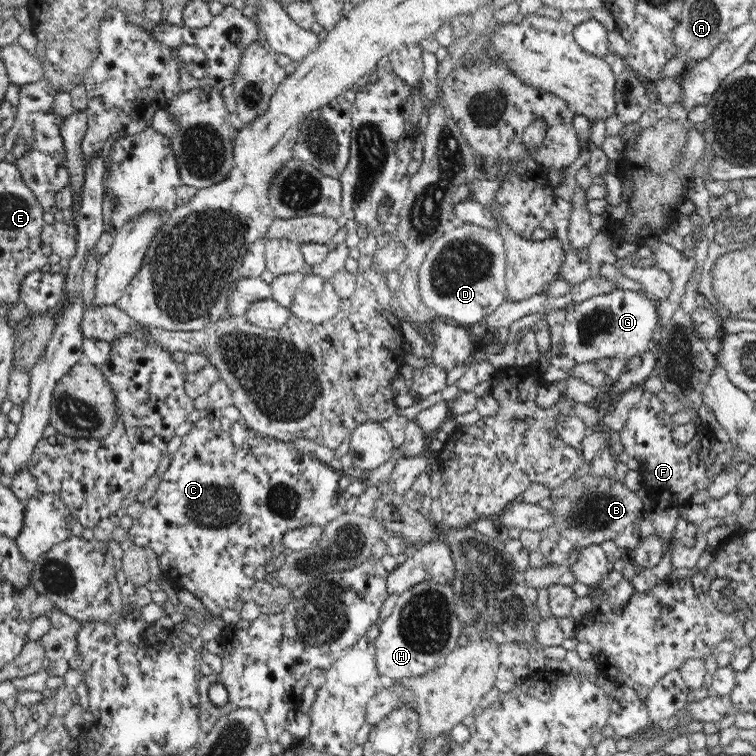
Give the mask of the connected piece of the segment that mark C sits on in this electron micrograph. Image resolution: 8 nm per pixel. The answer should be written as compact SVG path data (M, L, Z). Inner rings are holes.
M233 405L222 409L209 409L206 416L202 418L202 420L194 423L192 430L182 438L180 448L173 455L170 455L172 462L168 470L166 470L166 473L161 476L162 482L159 483L159 487L154 495L143 503L144 511L142 515L132 523L131 528L127 531L130 537L130 543L138 548L143 548L144 550L158 554L160 570L165 572L168 578L172 578L172 582L177 582L184 590L188 590L188 592L192 593L202 603L203 607L218 621L221 612L226 608L240 611L246 604L252 605L252 586L254 586L254 582L256 582L256 580L254 580L254 574L256 574L256 570L258 570L260 566L264 566L264 564L268 564L268 562L272 560L274 544L282 543L282 538L286 532L309 525L323 527L337 516L346 513L350 508L350 503L356 497L360 496L368 486L380 486L381 483L389 483L389 480L395 475L397 461L404 456L401 448L396 449L394 456L382 467L365 474L361 473L357 478L349 477L344 474L344 471L338 472L334 470L328 462L324 463L321 461L314 452L301 454L301 451L298 450L296 444L293 442L281 442L280 440L271 437L268 438L264 434L251 430L244 423L240 412Z

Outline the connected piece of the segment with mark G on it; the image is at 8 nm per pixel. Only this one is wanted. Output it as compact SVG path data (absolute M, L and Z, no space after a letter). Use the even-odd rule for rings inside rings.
M626 284L613 290L610 294L601 294L584 300L584 302L567 304L563 308L552 308L543 315L550 331L550 359L549 366L543 374L546 384L556 384L573 376L573 368L578 363L595 363L597 359L604 357L616 357L629 359L641 355L653 348L655 328L658 326L657 305L655 300L646 293L640 292L637 287Z

